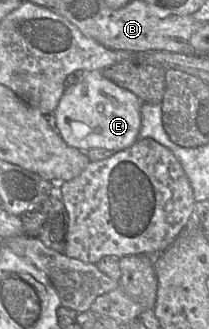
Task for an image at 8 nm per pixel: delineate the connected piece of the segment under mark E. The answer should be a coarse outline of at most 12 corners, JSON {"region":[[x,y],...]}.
{"region":[[86,71],[54,128],[83,152],[139,139],[138,96]]}

